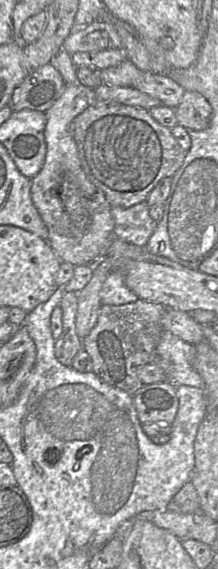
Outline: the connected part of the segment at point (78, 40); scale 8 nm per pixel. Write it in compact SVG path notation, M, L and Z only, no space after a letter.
M94 21L83 29L72 31L64 40L62 49L75 52L112 50L122 47L122 41L113 26Z

